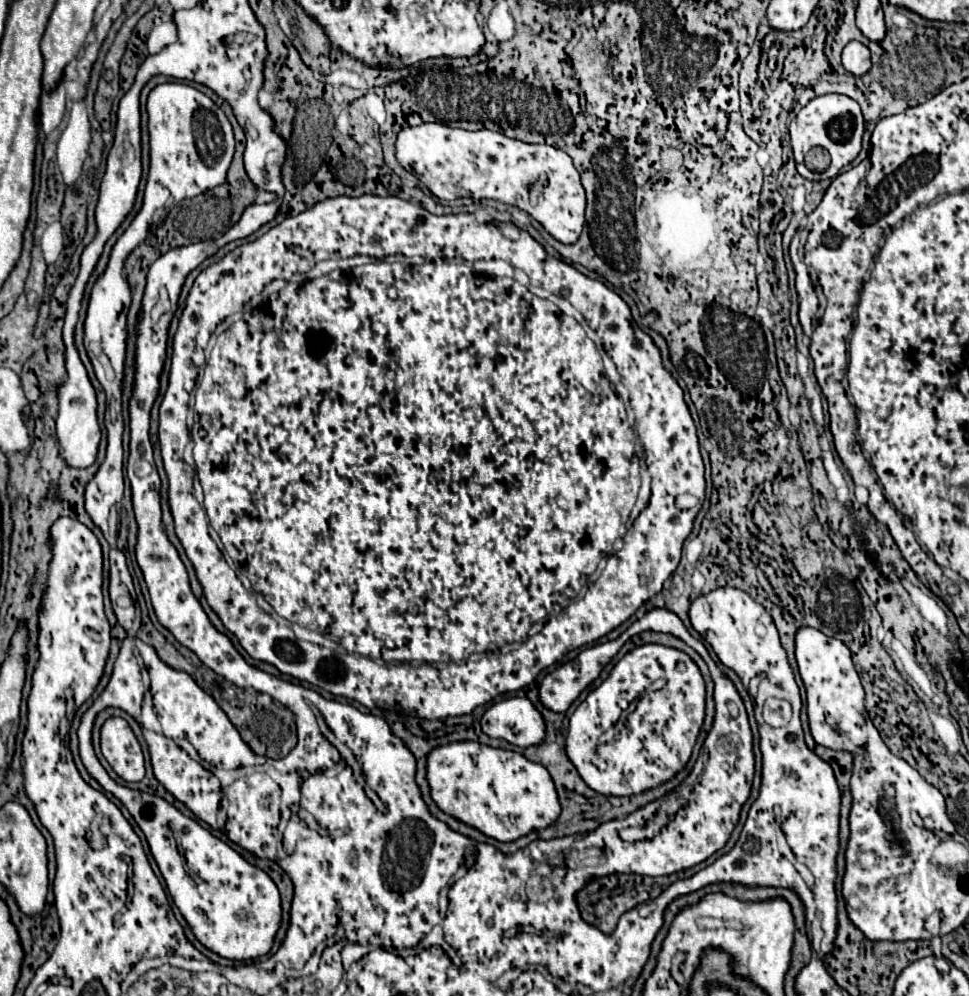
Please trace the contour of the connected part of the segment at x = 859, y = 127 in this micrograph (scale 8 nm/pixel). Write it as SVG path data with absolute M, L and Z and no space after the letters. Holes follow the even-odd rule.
M837 93L811 99L807 103L807 107L803 107L789 125L791 145L793 145L793 153L795 153L795 161L797 161L797 171L809 181L825 181L825 179L837 177L839 171L859 155L863 131L865 131L863 129L863 115L861 115L861 107L857 101L853 101L845 95L837 95ZM815 145L819 145L831 153L831 167L827 169L827 173L811 173L803 165L805 153Z

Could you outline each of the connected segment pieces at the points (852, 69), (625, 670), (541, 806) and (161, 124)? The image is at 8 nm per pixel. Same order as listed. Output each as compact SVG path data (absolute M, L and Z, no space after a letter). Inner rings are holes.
M851 41L843 49L843 67L855 77L863 77L871 69L869 49L865 45L861 45L859 41Z
M649 643L629 651L613 667L611 675L577 707L569 719L565 749L587 787L607 797L631 797L639 789L655 789L655 785L671 781L685 769L703 719L705 683L699 667L683 651ZM635 701L637 707L629 713L619 737L599 745L601 735L613 729L619 715Z
M453 741L431 749L427 755L427 783L431 799L443 813L501 843L545 829L561 815L559 797L551 797L551 793L557 793L553 777L541 763L475 741Z
M166 82L147 97L149 113L149 177L145 201L133 221L151 221L155 209L171 209L185 197L195 197L225 181L235 151L235 137L225 113L189 84Z

